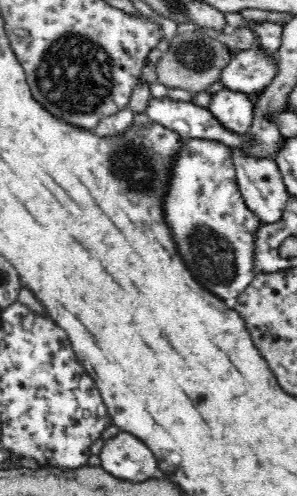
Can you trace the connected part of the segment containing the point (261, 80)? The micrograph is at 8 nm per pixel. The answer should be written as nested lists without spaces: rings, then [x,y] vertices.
[[[261,46],[239,51],[223,72],[221,82],[224,88],[236,92],[260,94],[279,71],[277,52],[270,52]]]

